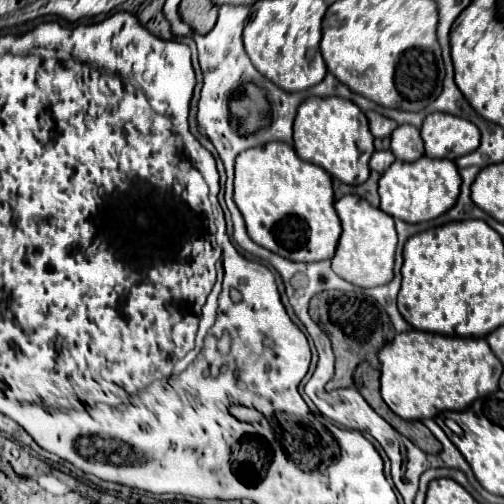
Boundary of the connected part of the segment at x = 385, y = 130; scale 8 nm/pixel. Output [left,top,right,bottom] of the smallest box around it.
[365,112,397,138]

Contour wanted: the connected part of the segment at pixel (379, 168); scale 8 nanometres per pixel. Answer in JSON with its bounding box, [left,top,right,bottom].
[369,152,395,174]

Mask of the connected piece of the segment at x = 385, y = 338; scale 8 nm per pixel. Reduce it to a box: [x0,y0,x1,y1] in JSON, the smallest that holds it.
[309,290,395,390]

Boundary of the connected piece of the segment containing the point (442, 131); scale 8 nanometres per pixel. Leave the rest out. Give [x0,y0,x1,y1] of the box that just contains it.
[421,114,479,160]

